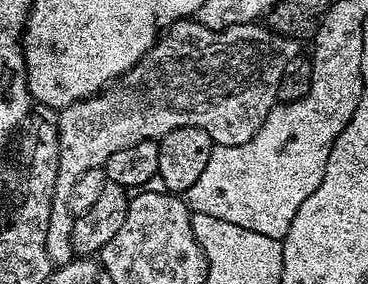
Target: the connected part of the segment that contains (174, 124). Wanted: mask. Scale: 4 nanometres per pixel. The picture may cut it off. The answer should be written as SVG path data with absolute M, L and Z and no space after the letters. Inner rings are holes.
M182 20L174 22L164 34L158 38L157 42L140 58L123 77L118 78L116 82L105 87L99 94L94 94L91 98L84 98L78 102L72 102L64 110L60 111L57 116L57 131L59 132L59 176L55 179L55 200L51 200L51 220L47 223L47 256L51 256L54 267L67 264L75 256L73 253L73 245L71 244L71 228L73 227L73 213L71 208L67 208L67 196L71 196L71 188L75 188L75 180L79 180L79 176L83 176L83 172L88 170L99 170L104 167L107 160L111 160L111 156L115 156L115 152L119 152L123 148L131 148L131 144L139 144L150 140L160 140L165 134L169 134L175 128L183 128L184 126L198 126L203 128L203 132L207 132L207 136L213 138L214 143L218 146L234 146L235 144L247 144L247 140L251 140L251 136L255 136L255 132L259 132L259 128L263 124L263 120L267 120L267 116L278 105L277 89L281 86L281 81L285 78L285 69L289 66L289 61L297 54L298 39L285 38L282 34L275 34L265 24L250 24L248 26L232 26L226 30L212 30L203 25L202 22L196 20Z

